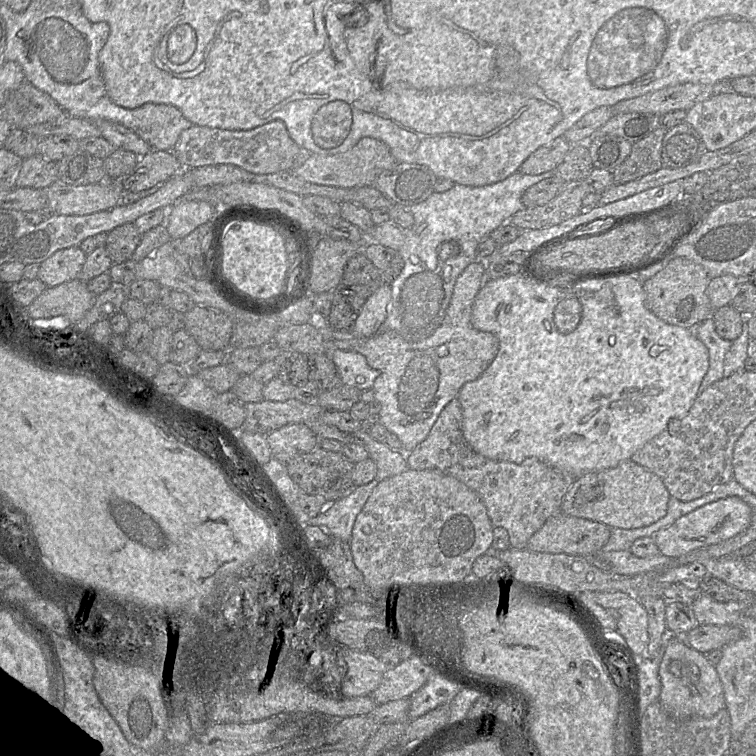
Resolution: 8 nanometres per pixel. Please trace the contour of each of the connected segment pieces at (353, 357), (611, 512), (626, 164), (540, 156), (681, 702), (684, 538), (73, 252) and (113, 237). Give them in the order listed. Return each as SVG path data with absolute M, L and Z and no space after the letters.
M336 349L328 351L339 373L339 382L363 391L372 389L379 371L371 368L359 352Z
M625 460L614 468L586 473L576 478L562 500L560 512L600 522L610 528L635 529L663 518L670 497L658 475L631 460Z
M660 126L633 143L629 156L611 171L613 184L625 184L662 168L661 148L667 131Z
M558 137L534 151L520 166L520 172L539 175L555 170L570 150L571 144L564 137Z
M670 635L667 636L667 645L659 664L659 678L661 693L658 700L663 709L673 717L700 716L710 718L721 709L726 708L723 687L716 667L707 660L703 653L691 648L683 639L670 639Z
M729 496L705 504L661 528L654 538L660 554L677 558L695 549L725 541L746 530L751 523L751 508L741 498Z
M79 247L57 251L39 265L37 278L46 287L55 287L79 279L87 255Z
M126 223L110 231L105 249L112 264L130 260L140 243L141 236L134 223Z

